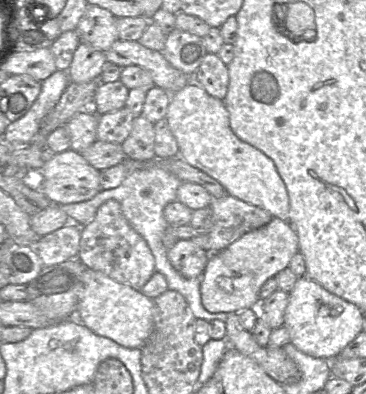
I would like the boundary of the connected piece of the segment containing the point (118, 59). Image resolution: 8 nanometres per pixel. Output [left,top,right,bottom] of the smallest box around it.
[103,39,193,94]

